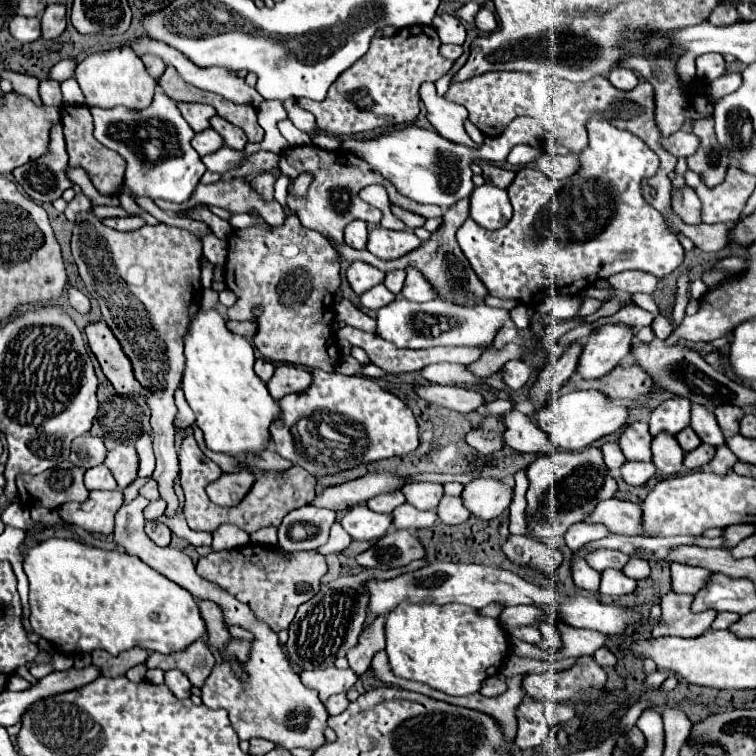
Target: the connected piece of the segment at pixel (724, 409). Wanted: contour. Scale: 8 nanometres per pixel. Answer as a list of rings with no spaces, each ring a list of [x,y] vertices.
[[[719,405],[719,407],[715,407],[713,413],[725,435],[739,433],[739,421],[743,417],[743,409],[739,409],[737,405]]]

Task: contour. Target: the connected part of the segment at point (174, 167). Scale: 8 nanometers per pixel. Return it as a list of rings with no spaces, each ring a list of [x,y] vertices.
[[[75,79],[61,83],[63,105],[83,105],[89,107],[95,119],[95,139],[107,149],[117,151],[127,161],[125,185],[135,195],[145,195],[153,199],[165,199],[173,203],[183,203],[195,191],[205,165],[201,163],[199,153],[191,147],[195,131],[181,117],[177,103],[169,99],[163,89],[157,89],[155,99],[149,107],[133,111],[127,107],[91,107],[85,102],[84,95]]]

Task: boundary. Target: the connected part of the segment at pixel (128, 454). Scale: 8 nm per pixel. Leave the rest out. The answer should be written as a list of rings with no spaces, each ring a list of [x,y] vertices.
[[[117,445],[113,451],[107,453],[105,465],[115,475],[119,489],[125,489],[127,485],[131,485],[137,479],[139,455],[137,455],[135,447],[131,447],[131,445]]]

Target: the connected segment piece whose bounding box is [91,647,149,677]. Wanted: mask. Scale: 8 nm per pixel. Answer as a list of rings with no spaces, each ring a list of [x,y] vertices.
[[[139,647],[127,649],[127,651],[119,653],[119,655],[115,655],[115,657],[111,657],[109,653],[103,653],[101,649],[97,649],[97,651],[91,653],[91,655],[93,655],[93,665],[97,665],[97,667],[103,671],[105,677],[125,675],[127,669],[131,669],[131,667],[143,663],[143,661],[149,657],[149,653],[147,653],[145,649],[139,649]]]

